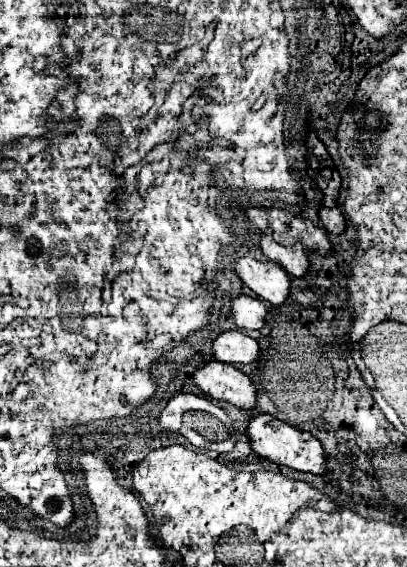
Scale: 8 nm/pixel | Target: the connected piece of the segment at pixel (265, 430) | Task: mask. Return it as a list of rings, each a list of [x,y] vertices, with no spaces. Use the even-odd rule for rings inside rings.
[[[258,413],[256,417],[250,419],[248,423],[248,435],[250,435],[250,441],[252,441],[252,449],[278,463],[278,465],[288,465],[292,469],[298,469],[298,471],[308,471],[308,473],[314,473],[314,475],[322,475],[322,473],[328,473],[328,467],[326,467],[326,451],[322,447],[322,443],[310,435],[308,431],[300,431],[284,421],[278,421],[274,419],[272,415],[264,415],[264,413]]]

